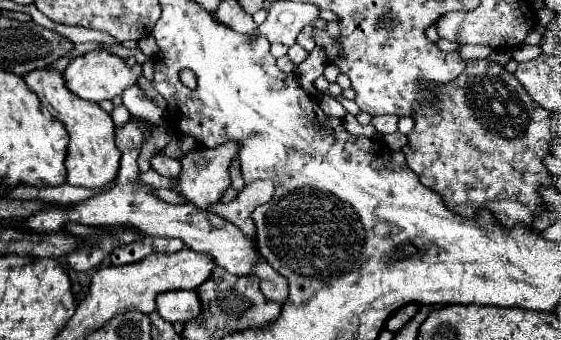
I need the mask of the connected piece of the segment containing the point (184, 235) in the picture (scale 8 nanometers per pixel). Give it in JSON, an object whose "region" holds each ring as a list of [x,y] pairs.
{"region":[[[130,119],[126,125],[116,127],[114,131],[116,137],[116,147],[120,149],[120,169],[118,177],[114,181],[114,187],[106,193],[100,193],[88,201],[76,203],[70,209],[46,209],[40,213],[34,213],[32,217],[24,219],[26,225],[34,231],[58,231],[66,221],[76,221],[82,225],[134,225],[142,235],[158,235],[158,237],[180,237],[186,247],[198,251],[198,253],[208,253],[216,261],[218,267],[230,271],[232,275],[238,277],[250,277],[254,263],[262,257],[254,239],[244,235],[236,225],[230,221],[210,213],[210,211],[200,211],[194,205],[170,205],[158,199],[152,193],[150,185],[144,185],[138,181],[140,169],[138,169],[138,155],[140,147],[144,141],[144,129],[138,125],[138,121]]]}

